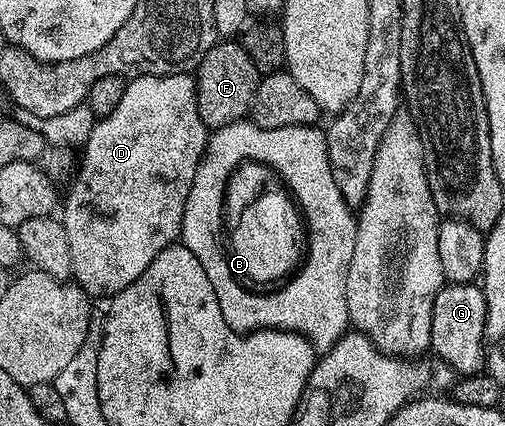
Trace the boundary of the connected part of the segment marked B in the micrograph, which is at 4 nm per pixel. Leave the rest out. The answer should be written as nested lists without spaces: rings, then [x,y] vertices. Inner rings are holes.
[[[239,122],[215,128],[209,133],[206,153],[198,163],[192,190],[188,190],[180,240],[188,250],[192,250],[192,254],[196,254],[200,266],[204,266],[204,274],[208,274],[208,282],[212,282],[216,302],[220,302],[220,314],[224,314],[224,322],[228,322],[232,330],[243,334],[260,328],[299,332],[319,353],[327,352],[348,331],[350,324],[346,283],[348,266],[352,266],[352,250],[356,250],[357,233],[358,221],[350,205],[344,202],[340,186],[336,186],[328,158],[326,133],[321,127],[301,124],[261,128],[252,122]],[[246,156],[274,162],[274,166],[282,170],[282,176],[296,190],[308,220],[294,220],[284,198],[268,196],[268,216],[266,206],[256,204],[250,210],[240,210],[234,226],[218,228],[218,224],[222,224],[218,210],[224,178],[228,170],[232,170],[234,162],[240,162],[240,158]]]

